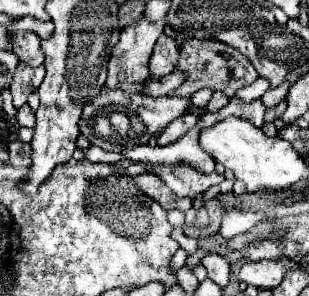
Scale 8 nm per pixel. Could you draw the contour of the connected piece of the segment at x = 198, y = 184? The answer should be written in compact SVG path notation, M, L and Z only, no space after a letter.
M178 163L174 167L168 165L154 165L150 167L152 173L156 173L176 195L180 197L196 197L198 193L204 193L208 187L218 185L224 181L222 175L216 173L202 173L194 167L188 167L186 163Z

